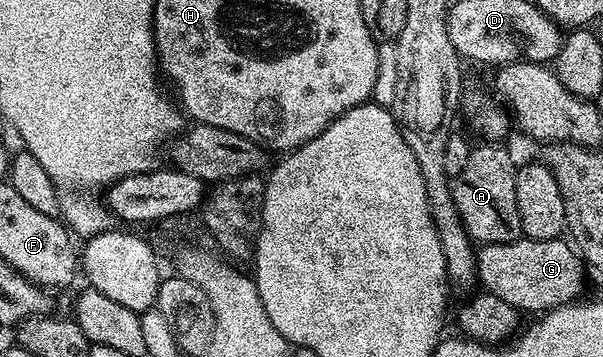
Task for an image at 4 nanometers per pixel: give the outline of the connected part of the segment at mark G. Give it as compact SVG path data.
M568 239L526 240L510 244L486 244L477 252L477 280L486 292L503 298L522 314L544 314L571 304L585 288L586 265Z

